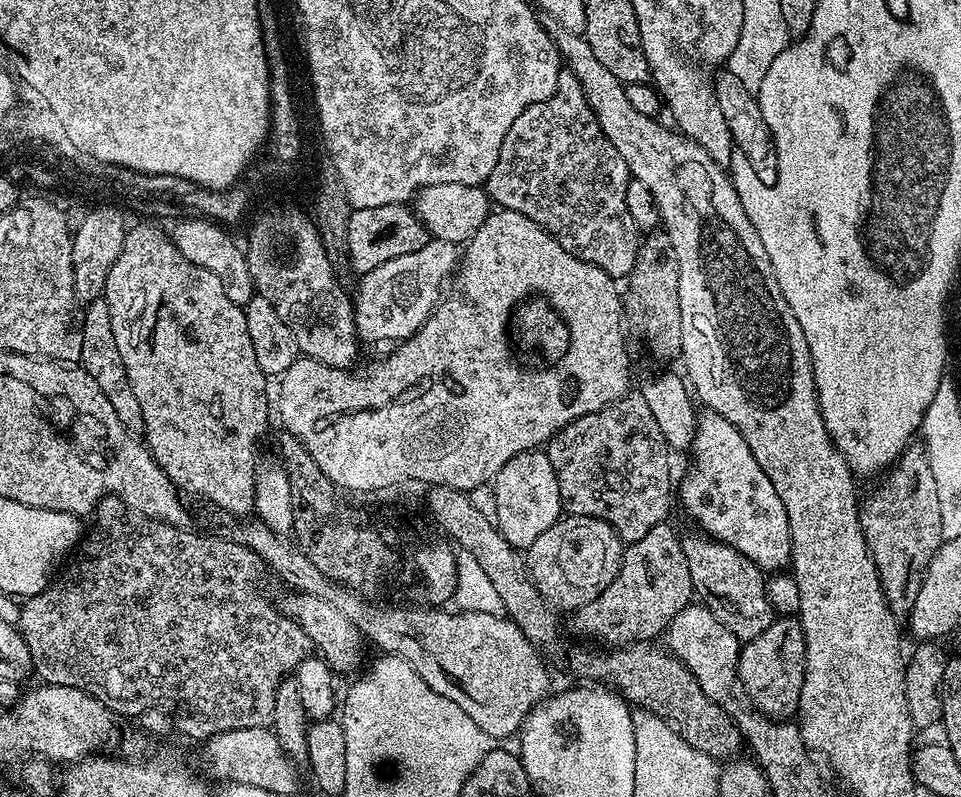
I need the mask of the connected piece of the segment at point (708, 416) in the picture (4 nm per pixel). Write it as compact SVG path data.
M704 410L694 424L690 455L692 469L678 480L678 504L696 523L693 525L706 536L745 555L765 573L775 574L787 569L792 559L792 543L786 508L782 498L778 498L778 490L774 490L774 482L770 482L770 478L766 478L766 470L758 466L758 458L750 454L746 438L742 438L742 434L730 422L726 422L722 414Z

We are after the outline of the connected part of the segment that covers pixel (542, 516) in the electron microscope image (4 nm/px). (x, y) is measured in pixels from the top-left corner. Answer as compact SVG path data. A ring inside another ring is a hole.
M529 450L520 452L510 458L502 470L498 470L494 481L496 489L496 514L494 523L501 534L516 548L527 550L538 538L538 534L550 530L554 522L560 519L560 491L558 478L554 474L554 466L550 466L547 451Z

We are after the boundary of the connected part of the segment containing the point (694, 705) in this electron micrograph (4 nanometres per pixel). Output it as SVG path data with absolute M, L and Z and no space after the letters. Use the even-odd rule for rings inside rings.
M641 642L641 643L630 643L625 644L623 647L617 647L615 650L601 650L596 646L588 646L592 648L576 648L572 653L568 656L568 668L573 672L576 676L584 676L585 681L588 682L603 682L607 687L617 691L621 696L624 697L625 700L628 701L629 705L635 706L636 708L644 708L647 712L652 712L658 718L662 718L669 726L679 734L680 737L683 738L686 742L690 742L690 746L694 746L698 750L702 750L707 756L711 756L713 758L721 758L720 756L724 756L723 758L732 758L737 755L736 752L739 748L742 748L742 737L740 734L739 727L733 719L733 717L724 710L725 705L723 703L717 702L715 700L711 700L710 698L706 698L706 694L702 694L702 686L698 686L698 682L694 678L694 674L690 674L690 670L685 666L681 660L677 660L675 656L672 655L671 652L665 650L663 647L655 648L655 643L652 642Z

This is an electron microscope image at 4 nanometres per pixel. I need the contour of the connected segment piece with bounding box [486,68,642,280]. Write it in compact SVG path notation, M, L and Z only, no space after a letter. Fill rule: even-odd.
M564 68L552 95L528 106L506 132L486 191L495 205L512 209L542 226L567 253L598 266L612 279L622 280L633 270L642 239L626 203L630 180L629 164L602 134L581 82Z

